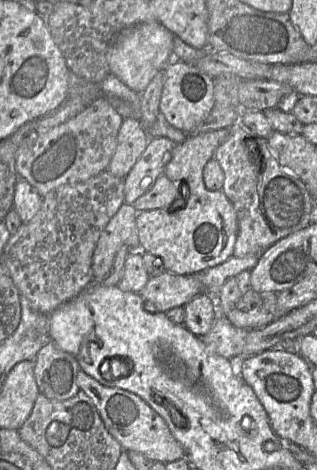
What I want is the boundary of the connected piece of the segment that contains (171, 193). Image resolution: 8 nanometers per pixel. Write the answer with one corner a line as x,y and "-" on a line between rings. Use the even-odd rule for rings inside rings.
165,174
159,176
153,186
140,196
134,203
134,208
140,211
154,209
168,209
179,197
184,200
185,185
182,182
173,182

